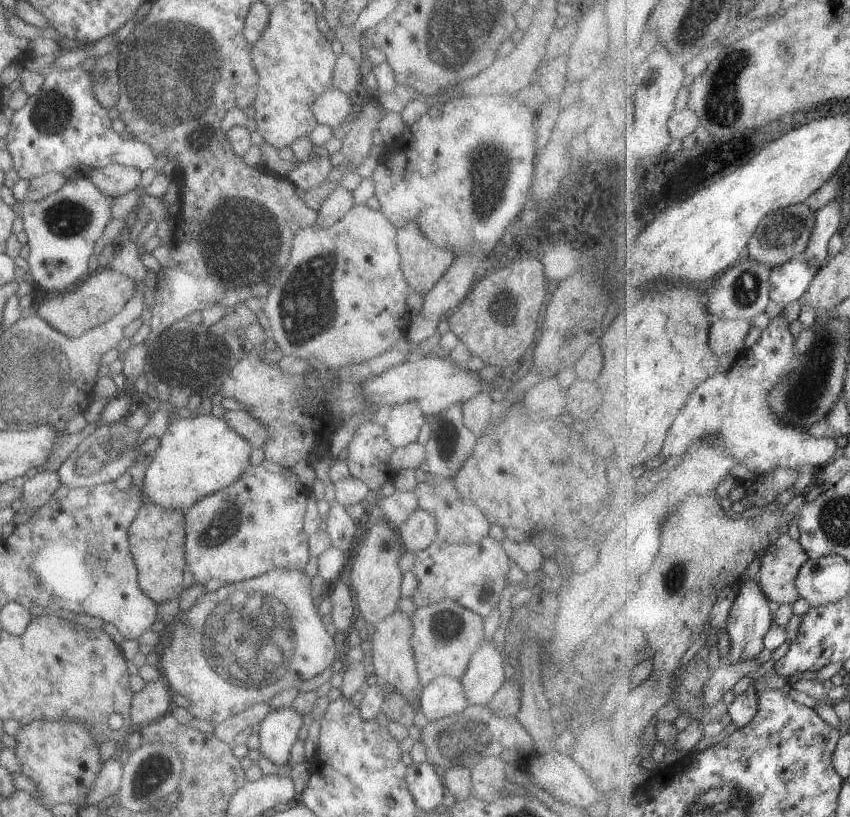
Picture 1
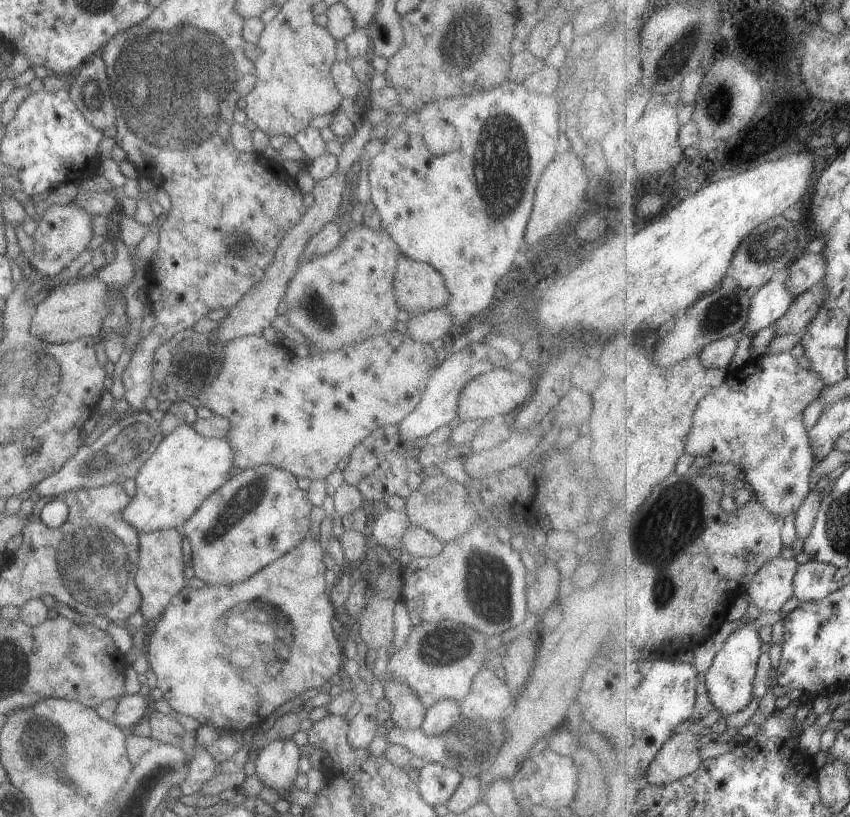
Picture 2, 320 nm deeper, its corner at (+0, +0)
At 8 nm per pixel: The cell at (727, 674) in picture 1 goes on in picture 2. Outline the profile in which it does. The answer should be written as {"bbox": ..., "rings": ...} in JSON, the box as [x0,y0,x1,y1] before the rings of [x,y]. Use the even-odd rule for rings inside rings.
{"bbox":[643,730,703,786],"rings":[[[688,730],[684,734],[680,735],[678,733],[673,735],[671,740],[664,744],[659,754],[655,756],[655,760],[650,764],[643,782],[651,785],[666,786],[696,772],[703,760],[699,754],[700,744],[699,742],[695,742],[694,739]]]}

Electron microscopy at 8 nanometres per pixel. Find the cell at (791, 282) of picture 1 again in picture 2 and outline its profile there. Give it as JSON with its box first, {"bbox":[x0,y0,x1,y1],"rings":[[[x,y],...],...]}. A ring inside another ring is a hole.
{"bbox":[742,279,795,336],"rings":[[[776,279],[769,281],[753,296],[748,321],[742,334],[753,336],[763,328],[773,326],[789,312],[795,299],[785,282]]]}

